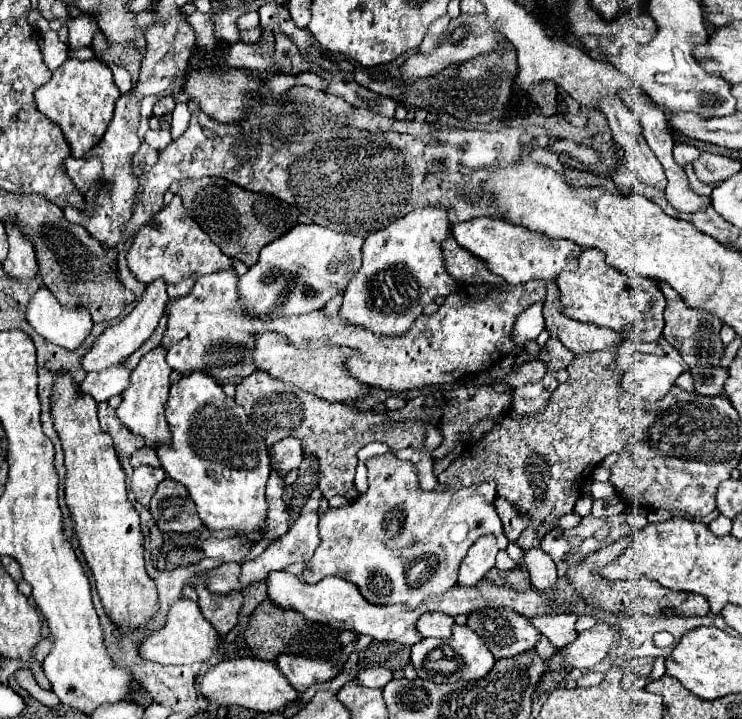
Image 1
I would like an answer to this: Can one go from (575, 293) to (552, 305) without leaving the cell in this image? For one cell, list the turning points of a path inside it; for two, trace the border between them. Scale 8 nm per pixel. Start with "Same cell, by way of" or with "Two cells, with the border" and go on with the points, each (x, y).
Two cells, with the border (555, 279), (564, 312), (569, 317), (583, 323), (594, 324), (594, 326), (610, 328), (610, 330), (621, 334), (625, 341)

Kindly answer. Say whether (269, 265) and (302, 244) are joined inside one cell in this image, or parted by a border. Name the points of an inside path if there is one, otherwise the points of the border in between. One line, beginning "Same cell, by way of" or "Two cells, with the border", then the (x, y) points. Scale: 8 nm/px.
Same cell, by way of (283, 250)

